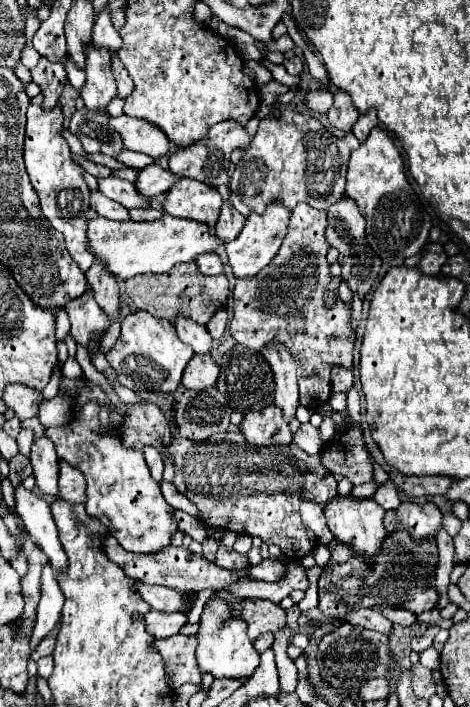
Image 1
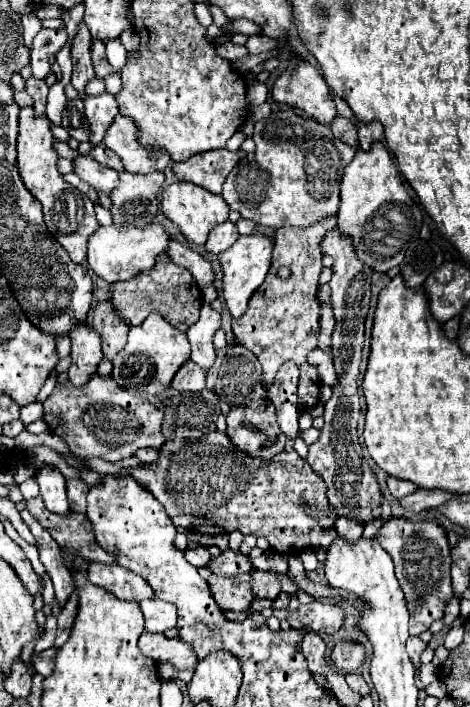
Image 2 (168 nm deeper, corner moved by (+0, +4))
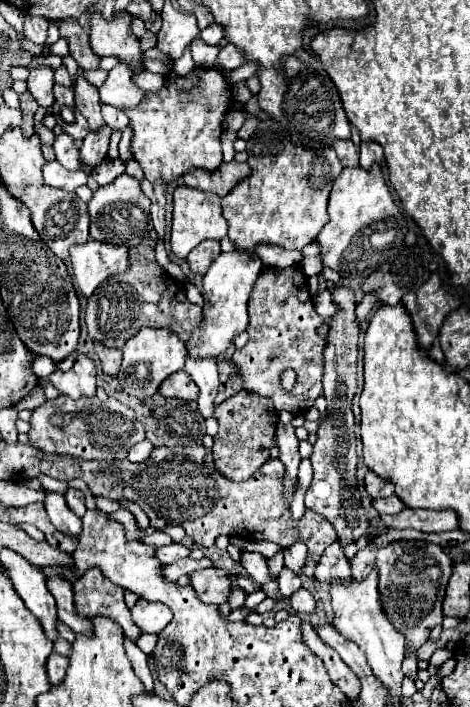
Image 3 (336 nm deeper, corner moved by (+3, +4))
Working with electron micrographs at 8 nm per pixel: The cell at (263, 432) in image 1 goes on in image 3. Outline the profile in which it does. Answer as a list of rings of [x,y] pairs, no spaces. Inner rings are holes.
[[[241,391],[233,399],[223,401],[215,407],[215,417],[219,421],[219,433],[213,443],[215,465],[221,475],[231,481],[249,479],[263,463],[269,461],[269,449],[275,443],[277,411],[269,399],[261,399],[251,391]]]

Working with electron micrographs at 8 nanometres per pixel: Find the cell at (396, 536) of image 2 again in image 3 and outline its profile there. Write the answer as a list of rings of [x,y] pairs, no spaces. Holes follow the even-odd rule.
[[[393,541],[385,547],[367,545],[351,559],[353,579],[365,579],[369,569],[379,569],[379,587],[385,611],[393,619],[393,625],[405,635],[407,649],[419,649],[431,635],[431,629],[443,621],[443,599],[445,587],[451,577],[453,561],[441,545],[435,543],[411,543],[411,541]]]

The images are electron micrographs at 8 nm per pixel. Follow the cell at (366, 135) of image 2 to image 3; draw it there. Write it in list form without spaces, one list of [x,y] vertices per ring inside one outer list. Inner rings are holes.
[[[361,141],[361,167],[369,169],[375,161],[383,161],[383,147],[377,141]]]

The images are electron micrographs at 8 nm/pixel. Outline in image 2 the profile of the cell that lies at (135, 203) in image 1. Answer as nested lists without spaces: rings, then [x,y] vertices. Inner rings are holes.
[[[78,155],[78,157],[72,159],[72,163],[74,163],[74,173],[80,179],[84,179],[86,183],[90,183],[94,189],[104,191],[106,195],[110,195],[110,191],[118,183],[118,173],[114,169],[110,169],[110,167],[100,165],[90,155]]]

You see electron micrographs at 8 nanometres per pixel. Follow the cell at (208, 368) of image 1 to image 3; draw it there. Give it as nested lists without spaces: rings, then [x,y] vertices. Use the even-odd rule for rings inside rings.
[[[177,371],[177,375],[169,375],[169,379],[161,383],[159,393],[165,397],[195,401],[199,397],[199,387],[193,383],[193,379],[185,371]]]

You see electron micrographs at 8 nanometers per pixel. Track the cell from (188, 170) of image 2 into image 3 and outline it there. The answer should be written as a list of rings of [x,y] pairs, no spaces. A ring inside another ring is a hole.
[[[231,161],[231,163],[221,163],[221,167],[215,171],[205,171],[205,169],[187,171],[185,175],[181,175],[181,183],[193,189],[197,187],[199,191],[209,191],[219,197],[225,197],[237,181],[249,175],[249,171],[251,171],[249,163]]]

